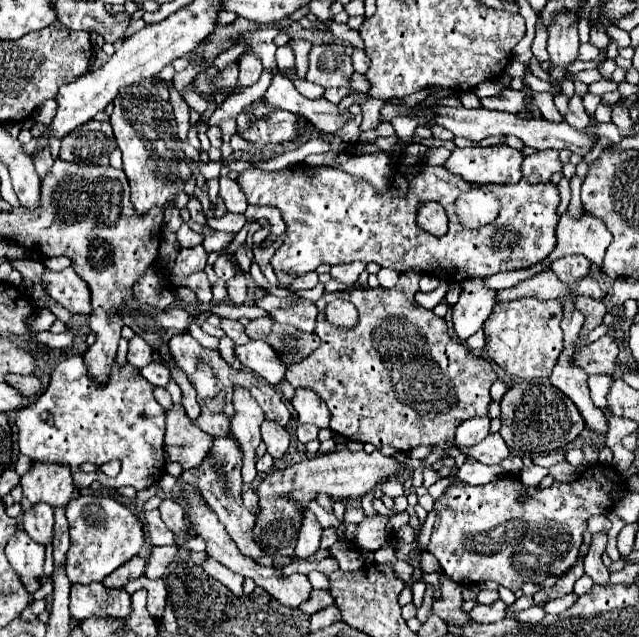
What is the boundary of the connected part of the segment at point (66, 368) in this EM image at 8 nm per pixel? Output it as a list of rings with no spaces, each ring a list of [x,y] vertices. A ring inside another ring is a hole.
[[[74,353],[68,355],[50,375],[50,385],[44,391],[44,395],[24,409],[20,409],[16,417],[18,425],[18,445],[20,453],[30,457],[32,461],[46,461],[46,463],[64,463],[70,467],[74,485],[76,487],[90,487],[94,481],[100,481],[106,487],[122,487],[130,485],[136,491],[148,489],[160,479],[160,471],[164,471],[166,457],[164,457],[164,421],[166,411],[164,407],[154,399],[154,387],[140,375],[140,369],[132,367],[130,363],[118,365],[114,361],[110,371],[110,381],[106,385],[98,385],[88,373],[86,373],[86,361],[84,355]],[[118,459],[122,463],[122,469],[118,477],[110,479],[102,473],[102,465]]]

